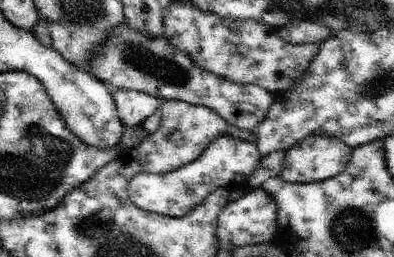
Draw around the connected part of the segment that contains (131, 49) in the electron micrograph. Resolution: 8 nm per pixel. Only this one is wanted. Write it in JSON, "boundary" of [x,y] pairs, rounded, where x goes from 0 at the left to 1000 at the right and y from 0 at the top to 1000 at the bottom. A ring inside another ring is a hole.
{"boundary":[[[322,89],[294,109],[251,210],[228,241],[228,272],[282,350],[330,346],[348,350],[396,381],[416,389],[454,389],[508,412],[528,416],[548,432],[566,463],[614,506],[647,510],[650,494],[673,463],[683,412],[698,393],[701,370],[680,346],[647,327],[599,327],[574,307],[561,307],[543,284],[530,284],[500,261],[487,230],[467,198],[439,183],[419,144],[388,148],[332,109]]]}

